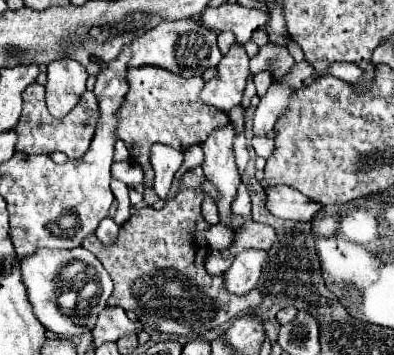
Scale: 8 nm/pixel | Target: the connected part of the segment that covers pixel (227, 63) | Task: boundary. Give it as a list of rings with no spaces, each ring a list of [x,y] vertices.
[[[234,43],[230,51],[220,59],[216,67],[216,75],[204,85],[202,101],[220,111],[230,111],[240,105],[246,81],[250,77],[248,71],[250,57],[244,51],[244,45]]]

